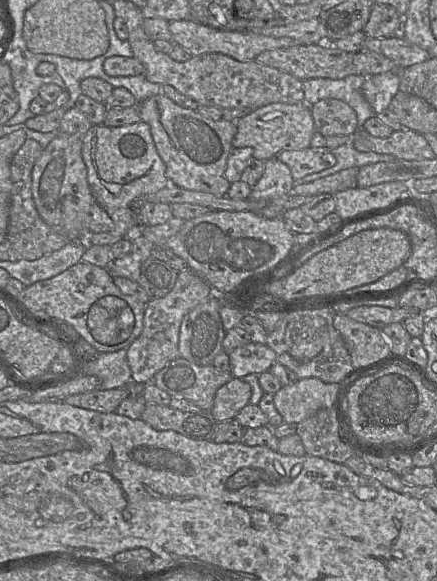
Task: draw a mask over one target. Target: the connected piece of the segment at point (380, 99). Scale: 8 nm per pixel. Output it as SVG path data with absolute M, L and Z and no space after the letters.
M396 71L365 76L362 93L375 115L389 108L399 91L399 84L400 74Z

